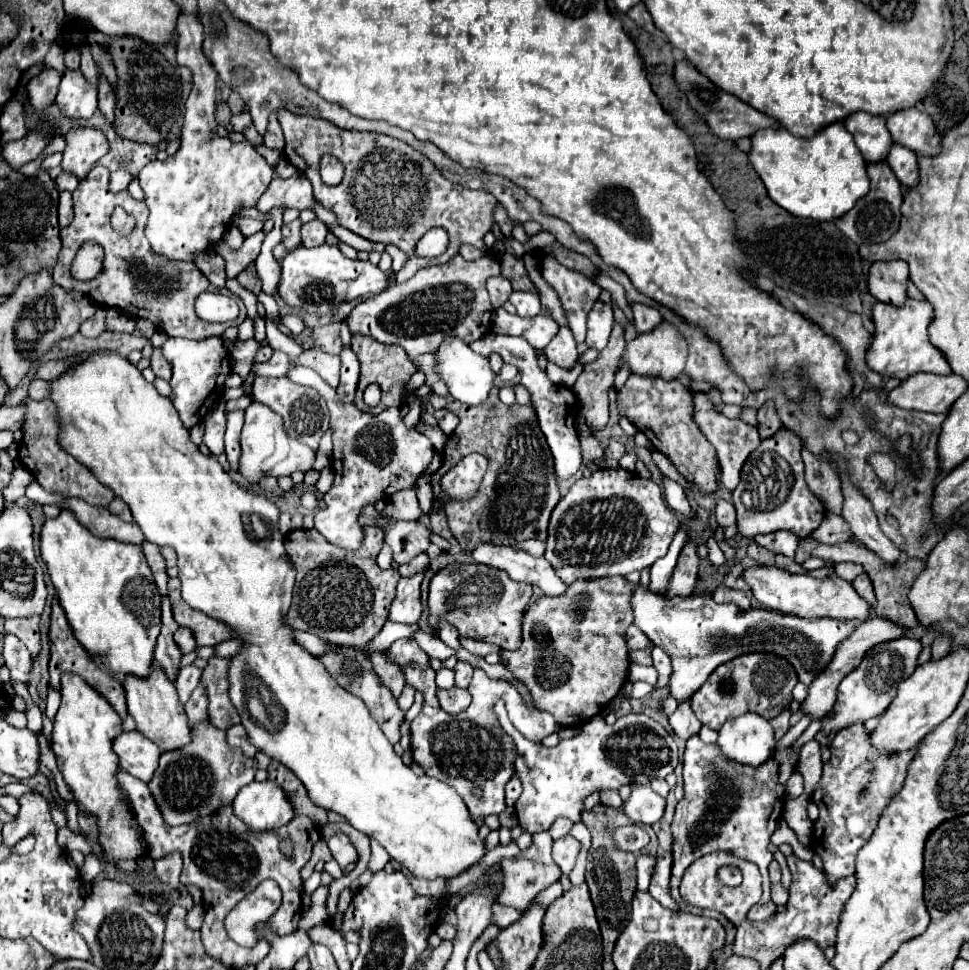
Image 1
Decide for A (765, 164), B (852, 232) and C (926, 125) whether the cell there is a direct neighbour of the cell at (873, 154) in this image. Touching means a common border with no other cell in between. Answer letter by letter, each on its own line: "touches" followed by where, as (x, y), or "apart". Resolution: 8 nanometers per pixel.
A: touches (855, 142)
B: touches (877, 162)
C: touches (889, 130)

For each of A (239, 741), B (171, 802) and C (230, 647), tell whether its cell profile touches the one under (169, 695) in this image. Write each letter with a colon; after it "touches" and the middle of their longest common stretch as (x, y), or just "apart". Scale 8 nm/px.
A: apart
B: touches (183, 746)
C: apart

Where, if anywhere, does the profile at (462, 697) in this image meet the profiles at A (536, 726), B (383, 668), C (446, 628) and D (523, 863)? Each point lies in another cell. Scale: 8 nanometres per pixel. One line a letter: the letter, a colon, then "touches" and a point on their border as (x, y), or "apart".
A: touches (460, 711)
B: apart
C: apart
D: apart

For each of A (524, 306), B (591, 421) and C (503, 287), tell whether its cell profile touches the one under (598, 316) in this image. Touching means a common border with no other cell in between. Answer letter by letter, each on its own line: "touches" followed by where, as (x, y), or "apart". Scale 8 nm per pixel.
A: apart
B: touches (608, 339)
C: apart

